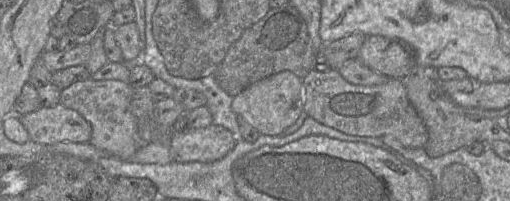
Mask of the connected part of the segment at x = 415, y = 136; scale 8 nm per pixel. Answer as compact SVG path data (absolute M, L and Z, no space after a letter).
M313 68L302 81L304 93L303 111L317 122L348 135L376 138L390 135L406 148L425 148L428 132L407 97L402 79L388 78L386 82L373 86L355 85L346 81L338 70L330 69L326 72L320 72Z

